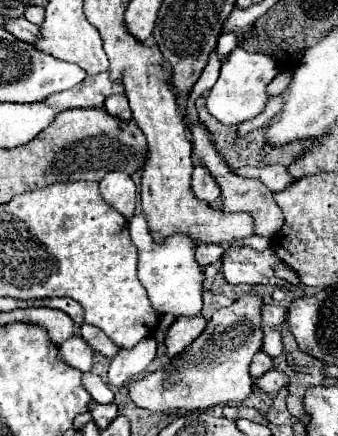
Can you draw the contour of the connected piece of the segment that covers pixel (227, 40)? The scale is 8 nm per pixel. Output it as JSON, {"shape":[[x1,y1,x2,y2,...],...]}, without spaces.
{"shape":[[224,32,224,34,220,36,220,56,222,56,222,60,224,60,236,46,238,46,238,36,232,34,232,32]]}

